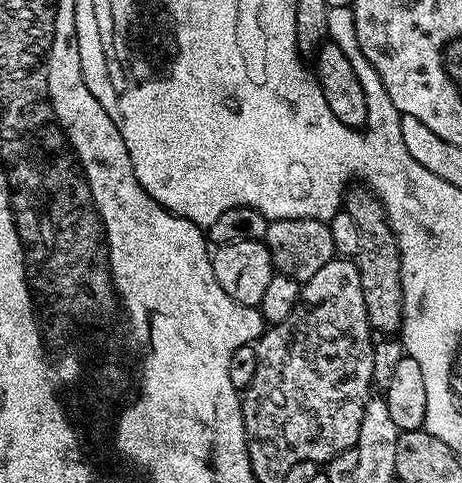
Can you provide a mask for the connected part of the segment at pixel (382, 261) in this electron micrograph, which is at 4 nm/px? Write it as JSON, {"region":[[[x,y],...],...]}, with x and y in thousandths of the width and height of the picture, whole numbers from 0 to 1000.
{"region":[[[790,383],[764,385],[749,393],[742,433],[760,441],[768,466],[777,466],[777,524],[768,530],[768,542],[777,557],[777,582],[786,590],[786,623],[794,631],[799,675],[810,687],[827,685],[827,696],[851,698],[870,683],[877,665],[868,518],[859,505],[859,484],[842,472],[842,455],[833,451],[833,429],[807,393]]]}

